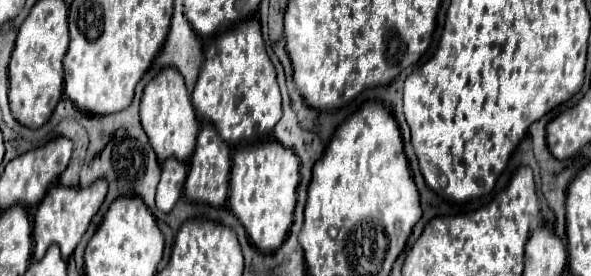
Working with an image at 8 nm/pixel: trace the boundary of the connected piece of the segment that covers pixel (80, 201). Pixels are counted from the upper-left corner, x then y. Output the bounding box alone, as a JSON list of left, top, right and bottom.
[34,179,108,259]

